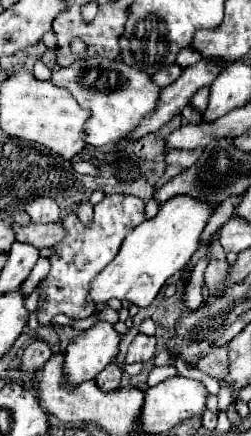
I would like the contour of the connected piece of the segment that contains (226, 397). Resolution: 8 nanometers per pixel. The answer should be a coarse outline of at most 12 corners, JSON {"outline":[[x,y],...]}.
{"outline":[[222,385],[217,395],[219,411],[232,401],[233,387]]}

